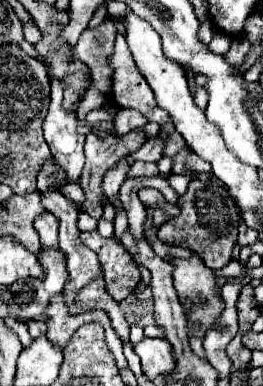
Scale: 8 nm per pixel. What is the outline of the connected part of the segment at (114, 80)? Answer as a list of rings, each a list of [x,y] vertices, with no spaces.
[[[119,33],[115,37],[115,51],[109,55],[107,63],[113,69],[113,77],[111,77],[113,103],[121,109],[141,111],[147,117],[147,121],[155,121],[163,129],[169,115],[167,111],[157,107],[151,87],[135,67],[135,61],[131,59],[131,51],[125,43],[125,37]]]

